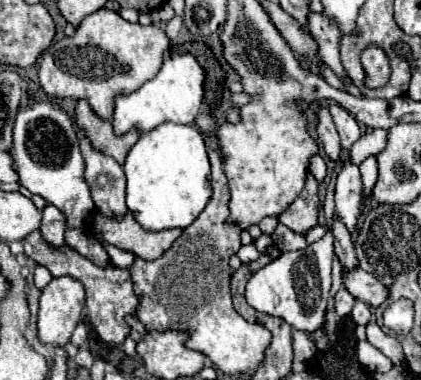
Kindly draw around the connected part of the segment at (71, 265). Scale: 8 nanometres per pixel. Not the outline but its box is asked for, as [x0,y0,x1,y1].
[24,231,138,345]

